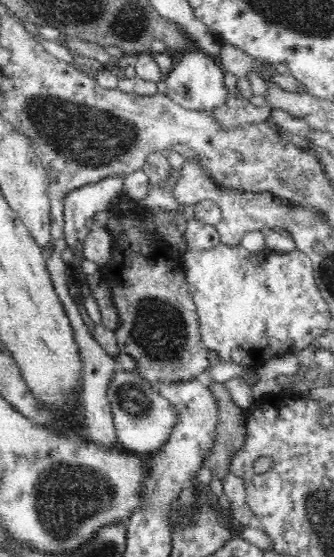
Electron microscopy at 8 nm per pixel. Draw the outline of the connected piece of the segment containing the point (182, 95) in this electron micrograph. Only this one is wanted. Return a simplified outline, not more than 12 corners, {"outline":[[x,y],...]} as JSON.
{"outline":[[184,51],[164,78],[188,110],[227,103],[225,71],[204,51]]}

